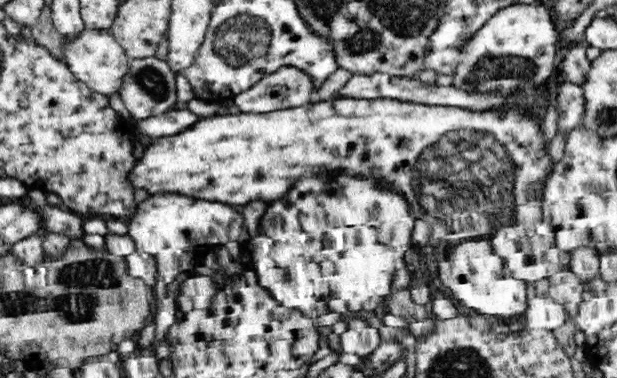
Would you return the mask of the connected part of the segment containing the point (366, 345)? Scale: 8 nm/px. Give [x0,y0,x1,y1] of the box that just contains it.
[340,320,381,357]

